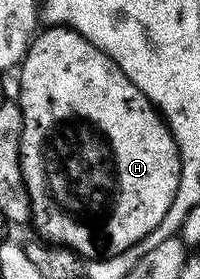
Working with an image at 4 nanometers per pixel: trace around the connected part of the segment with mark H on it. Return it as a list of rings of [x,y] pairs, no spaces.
[[[50,25],[47,31],[39,30],[30,40],[30,48],[20,64],[18,75],[18,96],[16,102],[24,117],[24,129],[20,133],[20,169],[24,173],[24,185],[30,198],[30,217],[32,227],[47,243],[68,247],[83,257],[109,257],[119,255],[130,246],[148,237],[154,229],[164,221],[172,201],[176,197],[176,189],[180,185],[180,153],[176,141],[170,132],[170,125],[162,118],[162,112],[148,101],[132,81],[105,55],[92,41],[88,41],[80,32],[71,27]]]

